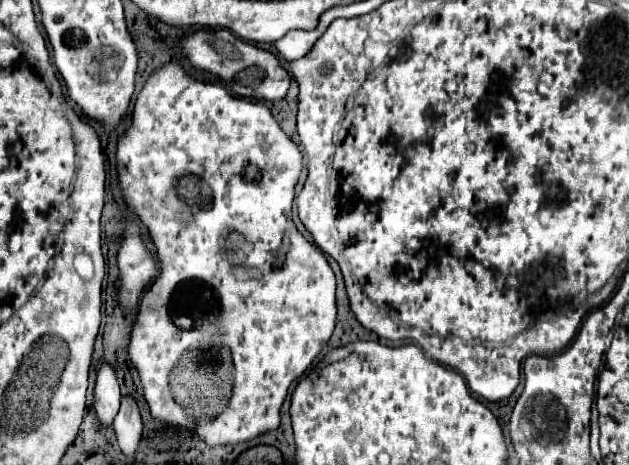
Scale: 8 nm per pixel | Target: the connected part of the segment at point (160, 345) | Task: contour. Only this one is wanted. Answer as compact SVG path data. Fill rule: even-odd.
M166 63L158 67L150 77L146 79L142 91L136 97L132 115L130 115L130 125L124 129L124 133L118 135L118 145L116 145L116 171L118 171L118 187L123 194L128 208L134 212L137 219L148 229L150 239L156 247L156 257L160 265L158 277L152 281L148 287L148 299L144 293L144 301L140 301L140 311L136 315L136 321L132 325L130 333L130 343L128 343L128 357L132 365L136 367L146 403L150 407L150 413L154 419L174 425L174 427L186 427L192 431L194 439L200 439L208 447L220 447L220 445L236 445L250 441L266 431L274 431L280 427L280 407L286 399L288 387L292 381L296 381L314 361L314 357L322 351L322 347L328 343L334 323L336 323L337 307L334 293L336 293L336 279L334 271L330 269L324 253L320 247L312 245L294 225L292 221L292 201L294 201L294 187L298 183L298 177L302 173L302 153L300 149L284 135L284 131L278 127L276 119L272 117L270 109L264 103L254 103L242 97L234 97L228 93L222 85L218 83L206 83L190 77L180 65L176 63ZM184 175L196 175L202 177L208 187L212 189L212 203L208 209L192 209L184 201L180 201L174 181ZM184 315L192 321L192 329L178 329L174 325L174 317ZM200 347L216 347L216 349L226 349L230 353L232 364L218 364L218 356L206 358L207 352L200 353ZM210 363L215 363L216 370L210 369Z

